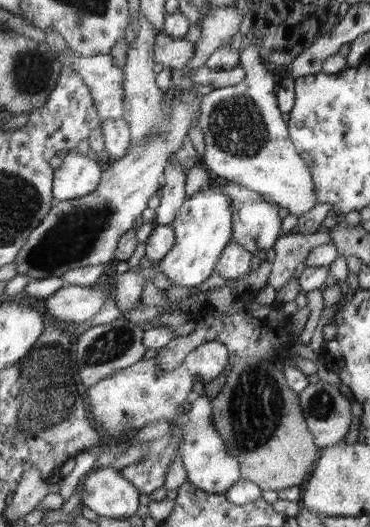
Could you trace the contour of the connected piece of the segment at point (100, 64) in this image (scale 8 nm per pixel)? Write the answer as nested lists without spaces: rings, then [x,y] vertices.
[[[65,48],[62,54],[57,51],[57,58],[61,58],[61,62],[70,65],[74,72],[77,72],[83,82],[87,84],[93,100],[93,106],[97,109],[98,115],[102,120],[122,118],[124,74],[121,68],[115,66],[111,55],[75,57],[73,51]]]

